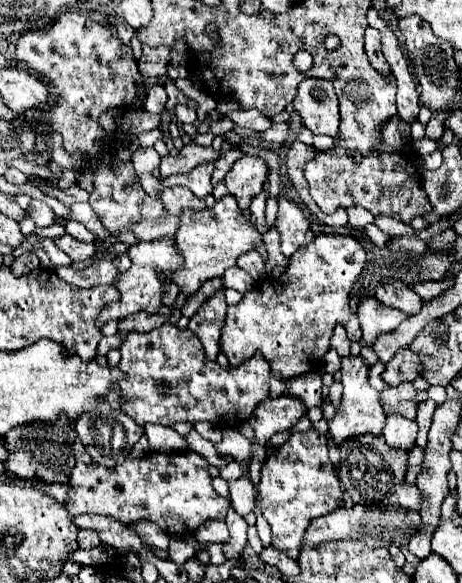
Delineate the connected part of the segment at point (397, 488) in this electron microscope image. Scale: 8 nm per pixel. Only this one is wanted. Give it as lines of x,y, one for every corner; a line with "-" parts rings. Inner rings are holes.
361,435
351,437
341,447
341,483
343,489
353,497
355,503
363,505
401,505
405,509
419,511
423,503
423,495
415,485
405,483
405,471
407,471
407,453
391,449
385,445
383,437
373,435
-
391,487
391,489
381,489

